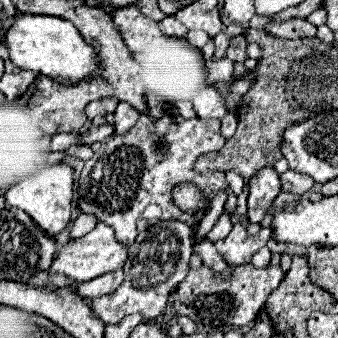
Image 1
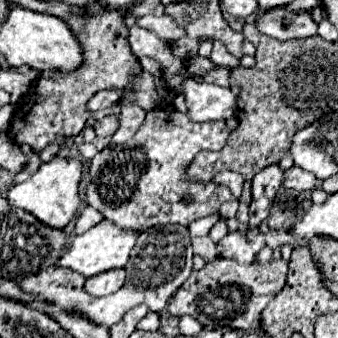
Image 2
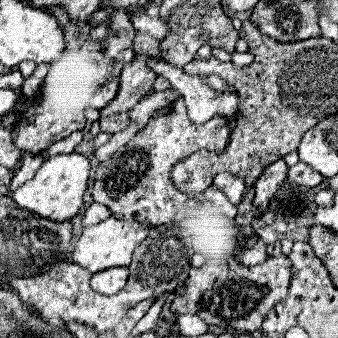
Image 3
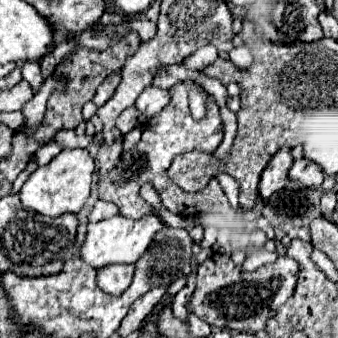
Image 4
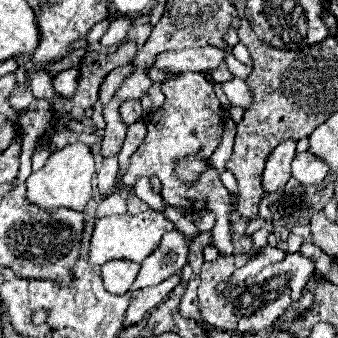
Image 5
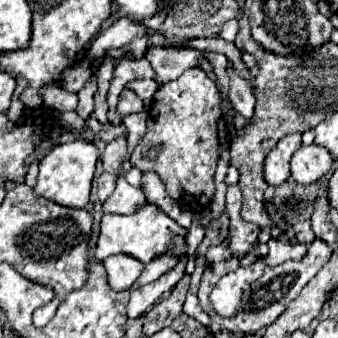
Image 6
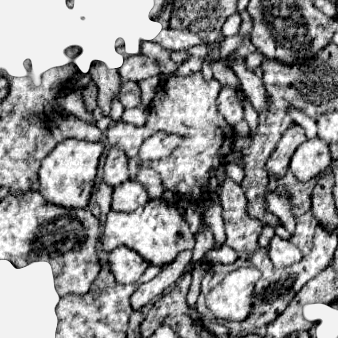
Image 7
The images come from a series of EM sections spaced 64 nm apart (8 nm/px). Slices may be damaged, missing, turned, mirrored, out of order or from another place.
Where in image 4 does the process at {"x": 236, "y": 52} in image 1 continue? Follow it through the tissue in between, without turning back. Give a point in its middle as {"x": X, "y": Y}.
{"x": 191, "y": 17}

